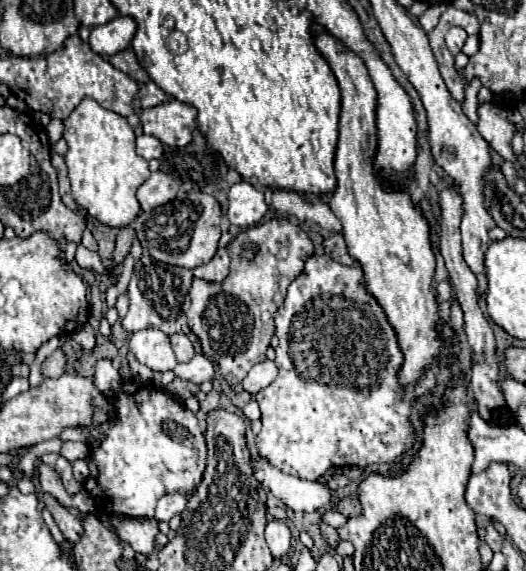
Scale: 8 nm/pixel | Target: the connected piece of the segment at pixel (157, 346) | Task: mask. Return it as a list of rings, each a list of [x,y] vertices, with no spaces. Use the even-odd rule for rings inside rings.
[[[142,329],[132,333],[128,347],[136,355],[136,359],[152,371],[168,371],[176,367],[170,339],[158,329]]]

